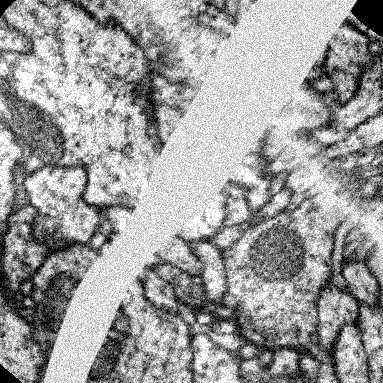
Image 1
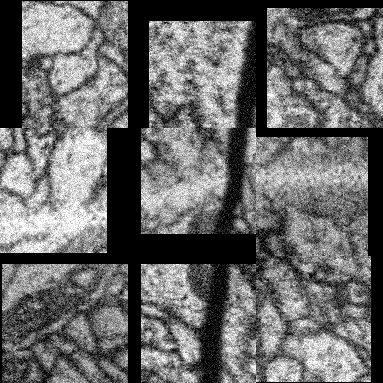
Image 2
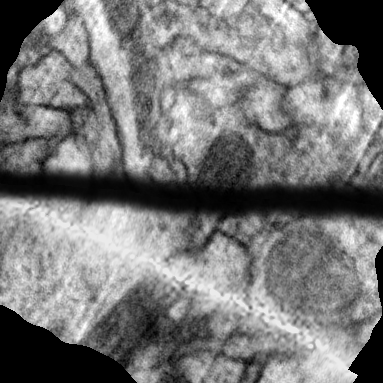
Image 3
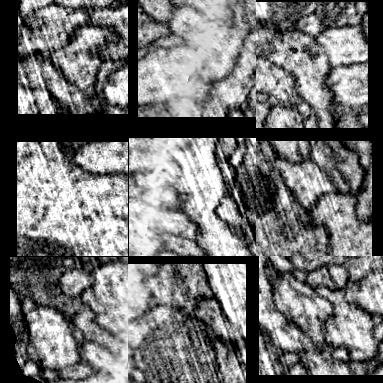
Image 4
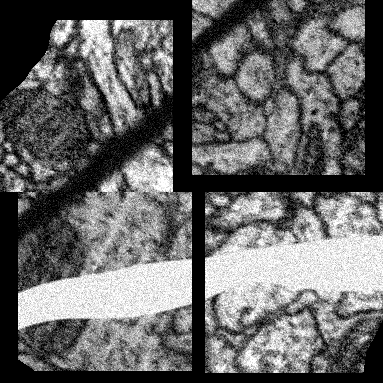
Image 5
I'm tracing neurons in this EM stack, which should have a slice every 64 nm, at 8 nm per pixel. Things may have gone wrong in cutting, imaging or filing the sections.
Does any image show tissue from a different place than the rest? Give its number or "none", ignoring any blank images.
none

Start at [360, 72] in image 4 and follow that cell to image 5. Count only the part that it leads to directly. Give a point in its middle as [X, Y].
[315, 43]

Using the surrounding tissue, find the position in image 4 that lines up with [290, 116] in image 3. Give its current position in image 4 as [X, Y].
[328, 211]

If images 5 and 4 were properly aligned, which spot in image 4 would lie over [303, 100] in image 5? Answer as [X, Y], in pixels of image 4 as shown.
[287, 69]

